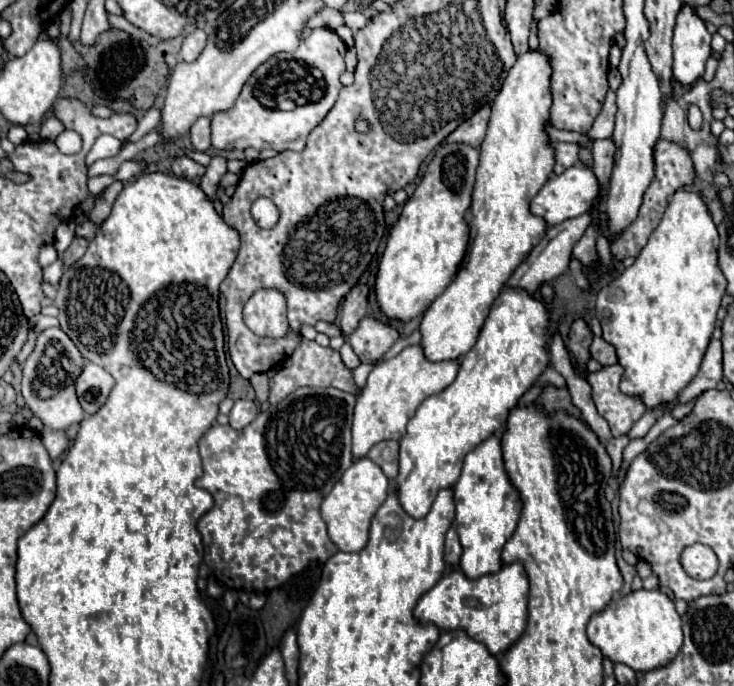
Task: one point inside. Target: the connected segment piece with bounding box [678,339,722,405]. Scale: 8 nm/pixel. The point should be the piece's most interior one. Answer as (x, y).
(710, 374)

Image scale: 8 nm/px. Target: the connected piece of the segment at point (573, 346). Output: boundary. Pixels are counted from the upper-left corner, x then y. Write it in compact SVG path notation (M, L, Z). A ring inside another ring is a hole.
M578 319L578 321L572 325L568 349L576 355L580 367L584 367L586 361L590 359L590 351L588 351L590 343L592 343L592 331L590 331L590 327L588 327L584 321Z

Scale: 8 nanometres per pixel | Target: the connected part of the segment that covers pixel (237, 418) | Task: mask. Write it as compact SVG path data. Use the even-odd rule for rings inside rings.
M238 399L234 401L234 407L230 411L230 425L234 429L244 429L248 423L252 423L252 419L258 415L258 403L256 401L248 401L248 399Z

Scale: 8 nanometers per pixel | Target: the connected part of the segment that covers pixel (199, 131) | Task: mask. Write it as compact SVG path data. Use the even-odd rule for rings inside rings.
M200 117L192 125L190 143L196 151L208 151L210 149L210 119L208 117Z

